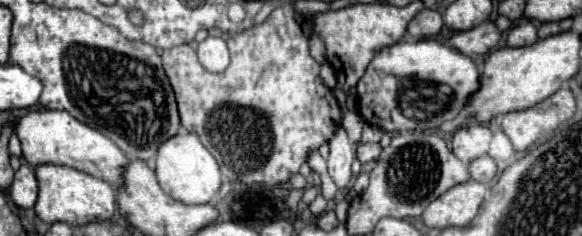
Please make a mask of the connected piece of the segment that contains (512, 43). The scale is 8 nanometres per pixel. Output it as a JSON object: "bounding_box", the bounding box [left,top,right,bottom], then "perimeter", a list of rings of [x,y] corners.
{"bounding_box":[507,21,537,47],"perimeter":[[[531,21],[517,23],[509,35],[507,35],[507,45],[509,47],[525,47],[537,41],[537,25]]]}

